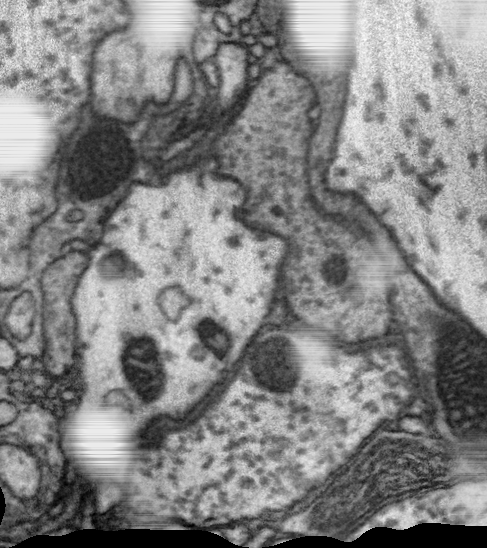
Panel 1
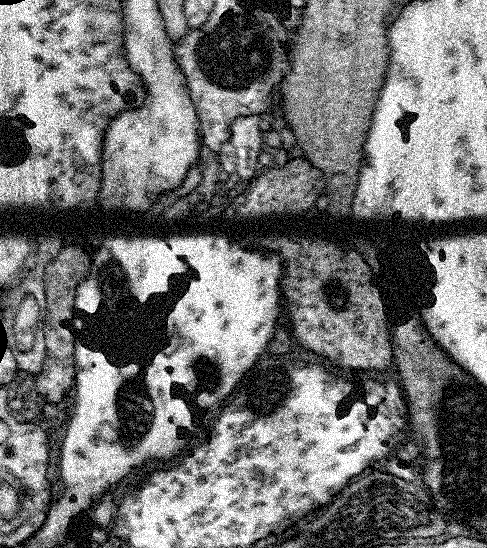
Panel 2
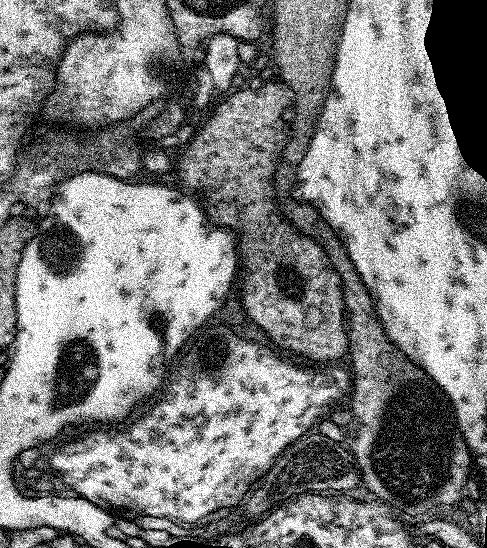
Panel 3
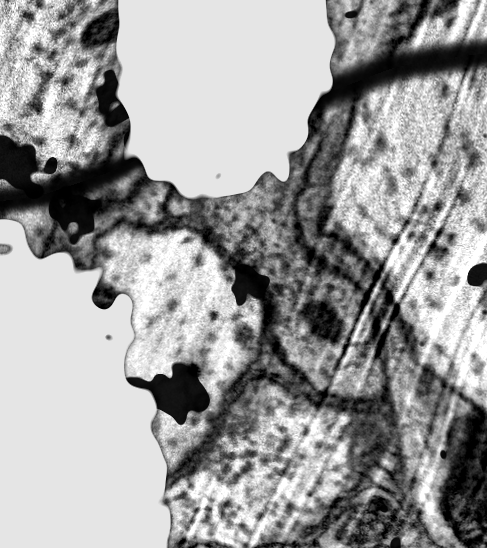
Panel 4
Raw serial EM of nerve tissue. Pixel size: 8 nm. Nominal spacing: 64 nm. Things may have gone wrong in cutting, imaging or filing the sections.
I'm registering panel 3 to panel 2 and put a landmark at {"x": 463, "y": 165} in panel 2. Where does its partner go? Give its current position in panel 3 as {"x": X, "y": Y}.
{"x": 418, "y": 101}

